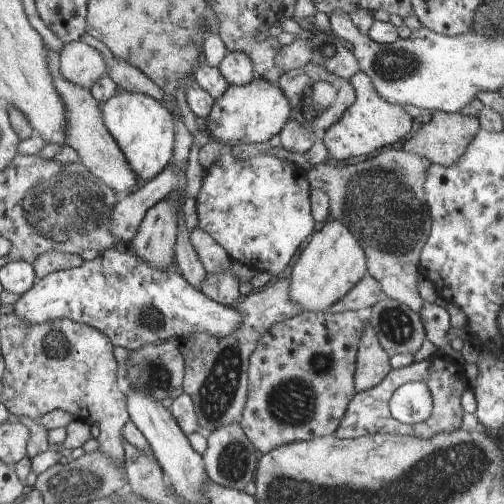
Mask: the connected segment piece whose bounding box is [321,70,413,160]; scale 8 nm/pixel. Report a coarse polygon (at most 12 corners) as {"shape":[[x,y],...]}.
{"shape":[[363,70],[355,104],[321,134],[337,160],[369,156],[413,126]]}

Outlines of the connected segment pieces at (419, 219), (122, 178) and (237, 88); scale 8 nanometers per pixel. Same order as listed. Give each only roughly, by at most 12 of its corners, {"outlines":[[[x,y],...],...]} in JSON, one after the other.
{"outlines":[[[423,155],[319,162],[380,290],[417,314],[430,234]],[[49,50],[66,104],[66,144],[120,198],[138,176],[109,132],[92,89],[65,78]],[[277,84],[229,85],[206,126],[228,147],[267,142],[293,118]]]}

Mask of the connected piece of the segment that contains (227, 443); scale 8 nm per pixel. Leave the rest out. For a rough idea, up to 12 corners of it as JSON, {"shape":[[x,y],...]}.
{"shape":[[239,422],[207,434],[209,477],[240,491],[263,454]]}

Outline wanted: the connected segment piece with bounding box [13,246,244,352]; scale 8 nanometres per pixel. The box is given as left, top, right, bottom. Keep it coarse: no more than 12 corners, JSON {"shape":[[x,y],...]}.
{"shape":[[129,246],[38,279],[13,308],[138,351],[244,323]]}

